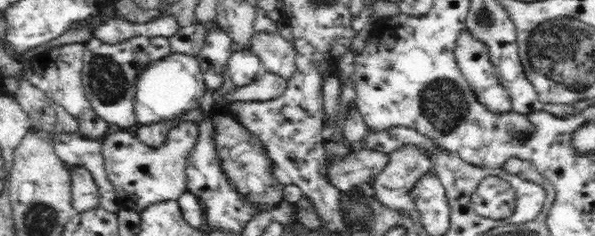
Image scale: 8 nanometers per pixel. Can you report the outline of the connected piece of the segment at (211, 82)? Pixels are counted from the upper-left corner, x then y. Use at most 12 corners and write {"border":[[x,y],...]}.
{"border":[[214,23],[197,57],[207,90],[226,84],[230,37]]}

